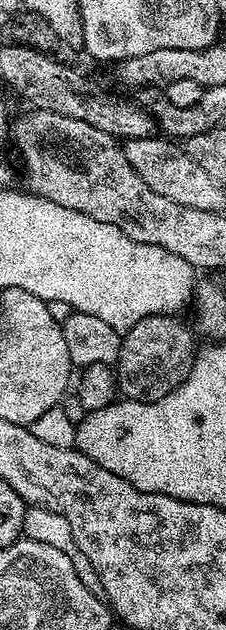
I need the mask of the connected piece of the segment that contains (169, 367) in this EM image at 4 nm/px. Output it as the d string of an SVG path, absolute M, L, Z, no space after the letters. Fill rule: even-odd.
M177 314L153 315L136 321L136 325L129 327L122 335L122 344L116 364L117 390L122 399L135 399L141 403L154 403L160 397L172 393L188 377L194 367L194 335L186 323L178 320Z

